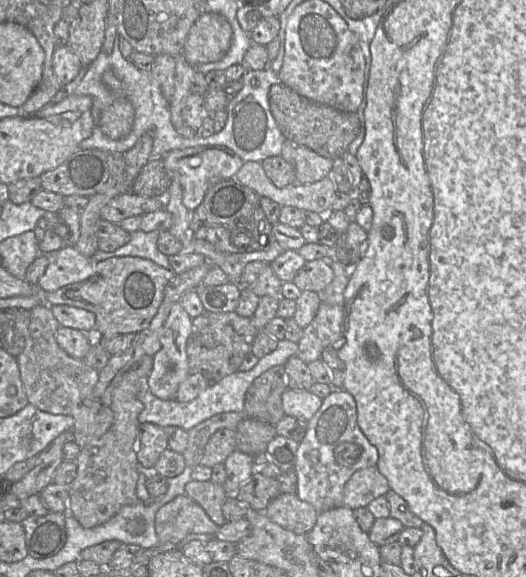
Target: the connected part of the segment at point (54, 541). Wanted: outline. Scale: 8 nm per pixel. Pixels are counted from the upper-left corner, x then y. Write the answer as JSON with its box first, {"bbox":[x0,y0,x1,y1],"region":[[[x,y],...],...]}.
{"bbox":[21,511,66,558],"region":[[[49,511],[43,516],[29,515],[21,523],[28,555],[33,558],[54,556],[66,542],[65,513]]]}

